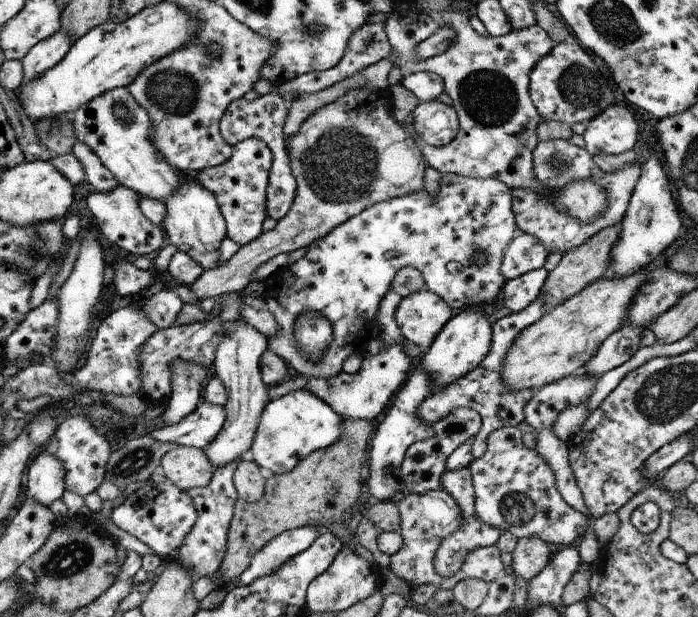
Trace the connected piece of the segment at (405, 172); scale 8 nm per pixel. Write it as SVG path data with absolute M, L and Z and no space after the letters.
M369 87L353 88L335 101L321 106L302 123L296 134L287 137L287 153L297 182L288 214L277 221L274 229L263 232L252 243L241 246L230 260L215 269L208 269L196 283L191 284L193 296L200 303L204 298L217 298L234 291L240 293L253 280L255 270L262 263L281 253L288 255L298 248L309 247L369 206L425 190L427 163L422 158L417 140L406 132L403 122L396 120L394 103L387 91L375 91Z

